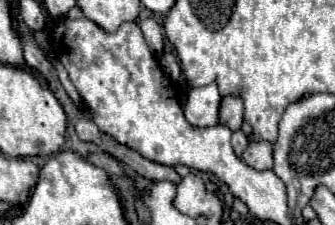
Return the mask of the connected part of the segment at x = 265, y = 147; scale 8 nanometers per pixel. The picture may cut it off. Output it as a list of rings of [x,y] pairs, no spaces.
[[[250,140],[248,148],[242,154],[242,160],[254,170],[270,170],[272,160],[272,144],[266,140]]]

